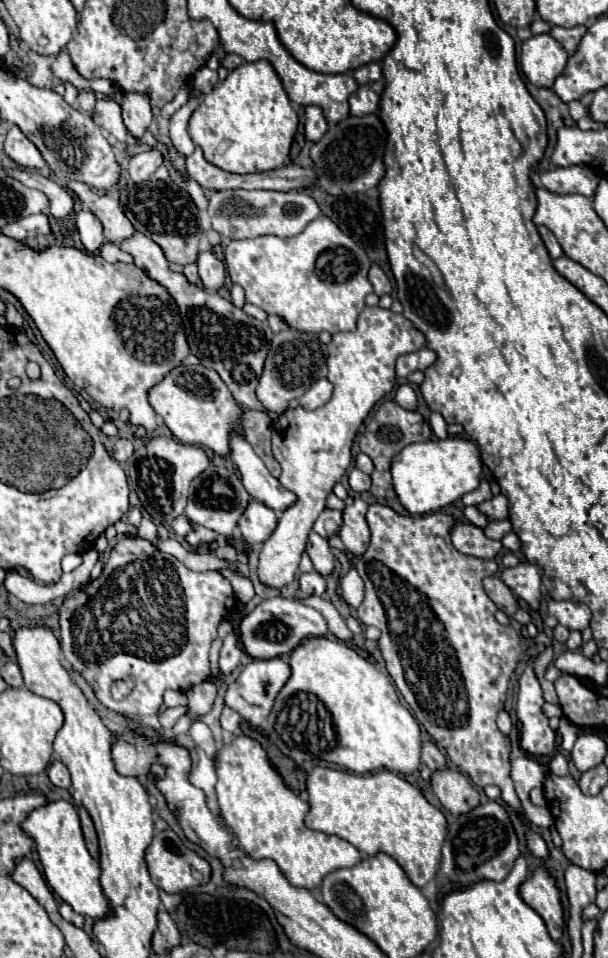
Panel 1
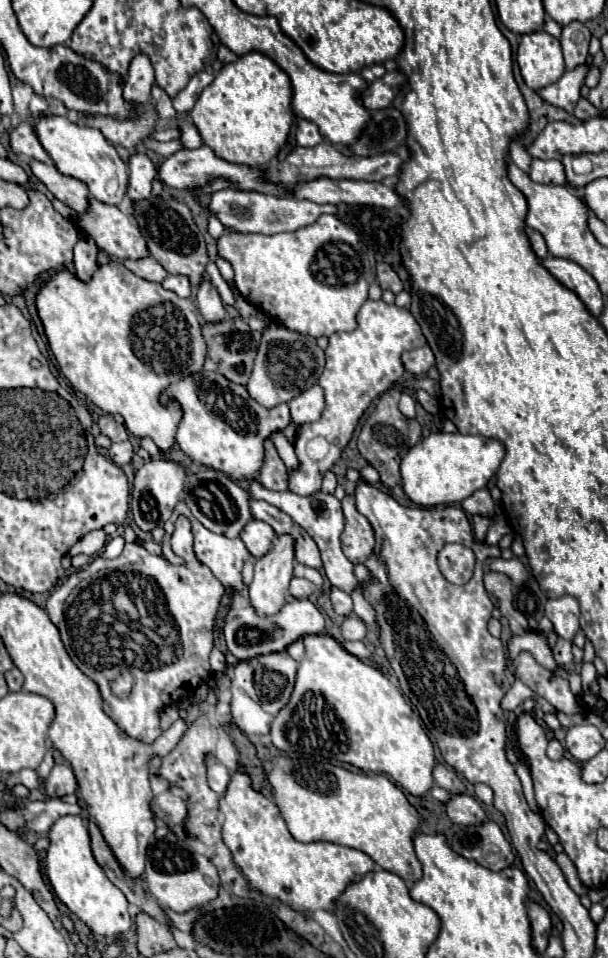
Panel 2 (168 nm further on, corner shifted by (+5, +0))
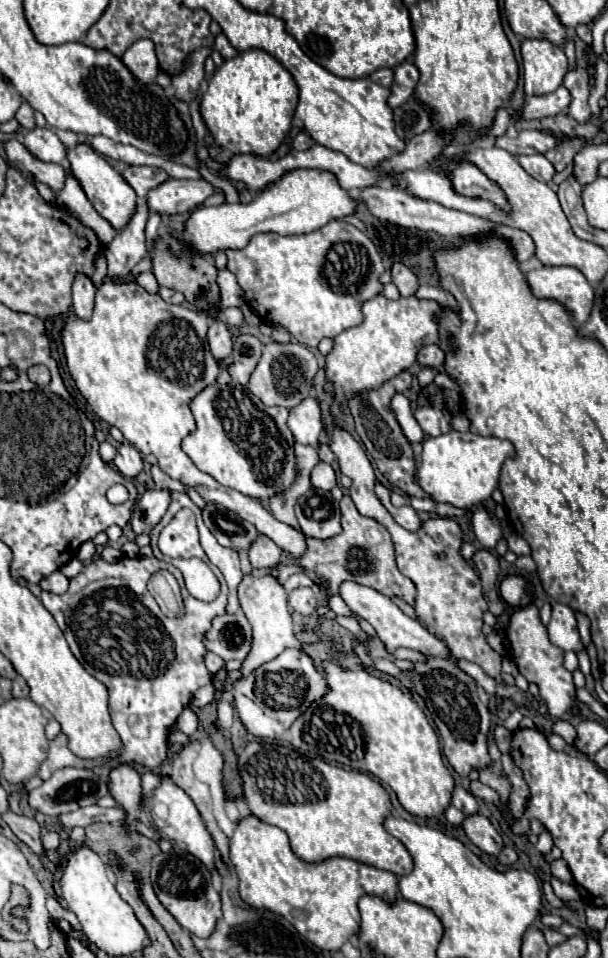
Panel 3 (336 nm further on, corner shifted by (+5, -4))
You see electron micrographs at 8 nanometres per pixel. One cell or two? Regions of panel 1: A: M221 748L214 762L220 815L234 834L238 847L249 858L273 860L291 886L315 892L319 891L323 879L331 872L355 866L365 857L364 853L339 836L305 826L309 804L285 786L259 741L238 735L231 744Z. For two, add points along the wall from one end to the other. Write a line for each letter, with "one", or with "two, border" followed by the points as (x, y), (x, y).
A: one

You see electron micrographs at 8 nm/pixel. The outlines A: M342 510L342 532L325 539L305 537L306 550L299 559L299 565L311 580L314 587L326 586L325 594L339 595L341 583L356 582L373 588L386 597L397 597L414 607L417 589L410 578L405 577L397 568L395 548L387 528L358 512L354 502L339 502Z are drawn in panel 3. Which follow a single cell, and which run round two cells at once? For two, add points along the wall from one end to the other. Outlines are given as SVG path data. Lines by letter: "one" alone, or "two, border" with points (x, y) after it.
A: one

